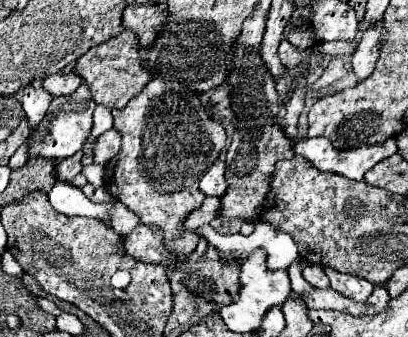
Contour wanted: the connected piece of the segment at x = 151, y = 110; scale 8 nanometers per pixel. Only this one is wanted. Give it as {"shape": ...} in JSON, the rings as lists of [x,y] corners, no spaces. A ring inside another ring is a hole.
{"shape":[[[152,79],[140,95],[128,101],[124,109],[112,111],[114,115],[114,129],[122,135],[120,151],[108,161],[104,169],[104,187],[106,191],[122,201],[130,211],[134,211],[142,223],[158,225],[164,231],[164,245],[178,253],[178,257],[188,257],[200,237],[196,231],[188,231],[184,227],[184,219],[194,211],[200,209],[204,201],[204,193],[198,189],[200,177],[214,165],[220,151],[226,145],[226,131],[222,123],[214,121],[206,105],[202,103],[200,95],[194,91],[186,91],[186,87],[178,87],[178,83],[166,83],[164,79]]]}

